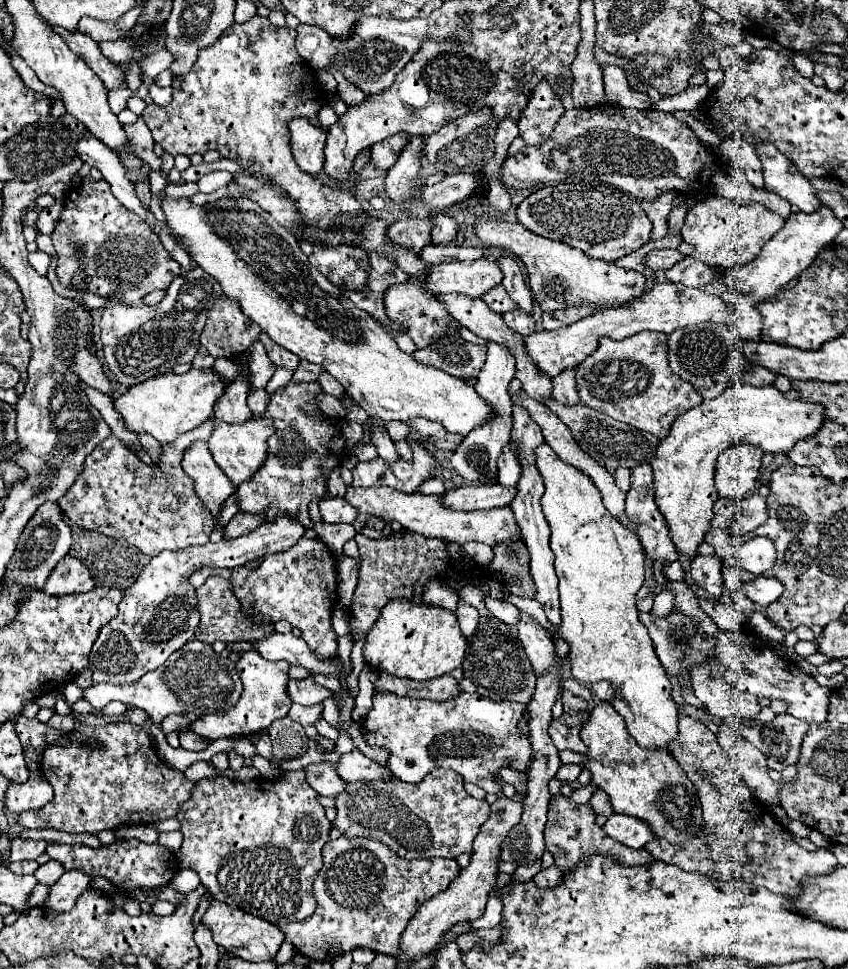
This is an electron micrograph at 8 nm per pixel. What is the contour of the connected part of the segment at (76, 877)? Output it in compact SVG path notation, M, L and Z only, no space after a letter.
M81 869L65 871L61 875L61 879L55 885L51 885L49 899L45 901L45 905L49 909L69 911L73 907L73 903L77 901L77 897L83 893L83 889L89 887L89 881L91 881L91 877L87 873L83 873Z

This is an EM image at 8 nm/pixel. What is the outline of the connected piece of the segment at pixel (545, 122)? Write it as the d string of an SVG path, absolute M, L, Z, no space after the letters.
M547 79L539 81L517 121L519 137L523 137L523 141L529 145L543 143L563 113L565 107L555 95L551 83Z

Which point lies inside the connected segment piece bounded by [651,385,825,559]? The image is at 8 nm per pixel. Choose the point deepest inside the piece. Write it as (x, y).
(684, 490)

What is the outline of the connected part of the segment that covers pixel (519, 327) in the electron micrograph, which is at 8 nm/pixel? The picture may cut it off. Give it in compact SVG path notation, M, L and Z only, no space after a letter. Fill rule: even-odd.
M513 309L513 311L503 313L503 319L505 319L509 329L513 329L521 335L529 335L529 333L535 331L535 319L531 315L527 315L525 311L521 311L521 309Z

